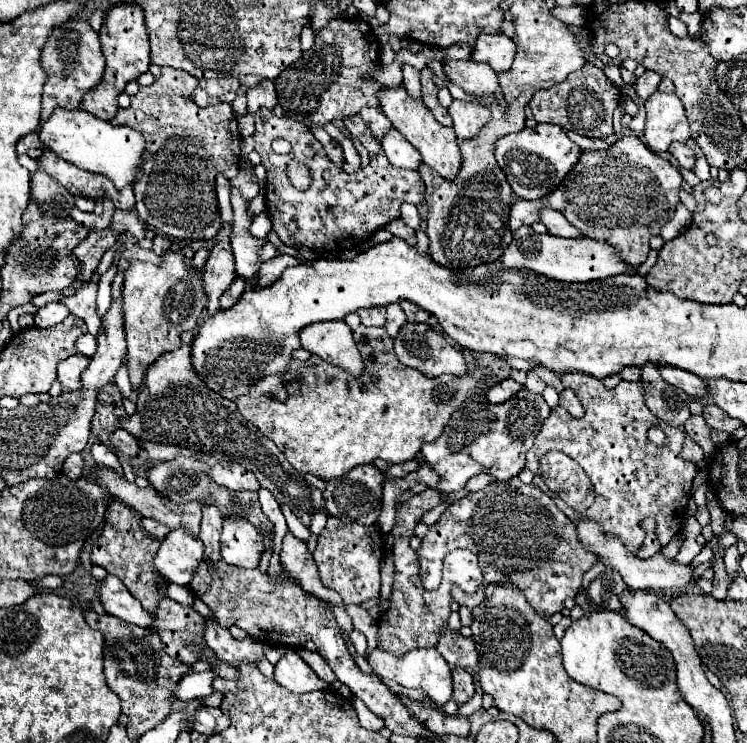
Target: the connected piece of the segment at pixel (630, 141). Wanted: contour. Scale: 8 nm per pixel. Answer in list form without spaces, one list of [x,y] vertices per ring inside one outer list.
[[[624,135],[606,151],[584,151],[566,181],[548,197],[538,201],[518,199],[510,207],[508,223],[514,233],[522,225],[530,227],[536,223],[542,207],[552,207],[562,211],[570,225],[574,225],[584,237],[608,241],[630,265],[638,267],[648,257],[650,237],[660,235],[662,225],[674,217],[676,205],[680,203],[680,187],[682,175],[676,165],[650,151],[636,135]]]

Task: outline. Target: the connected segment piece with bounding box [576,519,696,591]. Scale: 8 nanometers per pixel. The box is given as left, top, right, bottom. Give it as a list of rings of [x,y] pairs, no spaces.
[[[580,519],[576,523],[576,533],[578,533],[578,541],[580,545],[594,553],[598,557],[598,561],[606,563],[606,567],[614,567],[614,571],[618,571],[624,579],[624,583],[630,587],[630,589],[640,589],[640,591],[662,591],[662,589],[670,589],[670,587],[684,587],[692,581],[692,575],[694,575],[694,565],[688,563],[688,565],[680,565],[676,563],[674,559],[666,559],[662,553],[650,557],[650,559],[638,559],[636,555],[632,555],[630,551],[626,551],[624,543],[618,541],[614,535],[610,533],[604,533],[598,525],[594,525],[594,521],[586,521],[586,519]]]

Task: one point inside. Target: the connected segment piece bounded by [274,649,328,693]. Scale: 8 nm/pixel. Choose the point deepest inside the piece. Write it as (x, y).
(291, 672)

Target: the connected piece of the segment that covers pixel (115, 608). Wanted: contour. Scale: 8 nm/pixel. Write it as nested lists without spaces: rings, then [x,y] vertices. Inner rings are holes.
[[[106,575],[102,581],[100,601],[106,613],[126,623],[134,623],[138,627],[150,627],[152,623],[152,615],[126,591],[124,583],[114,575]]]

